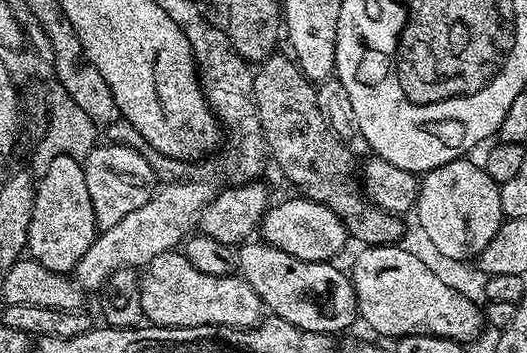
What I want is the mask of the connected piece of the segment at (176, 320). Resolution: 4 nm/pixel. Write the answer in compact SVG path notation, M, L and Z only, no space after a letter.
M185 252L156 255L141 270L138 286L142 316L149 324L175 331L201 325L223 325L229 329L253 329L264 317L260 295L252 291L241 275L217 277L204 275L188 263Z

